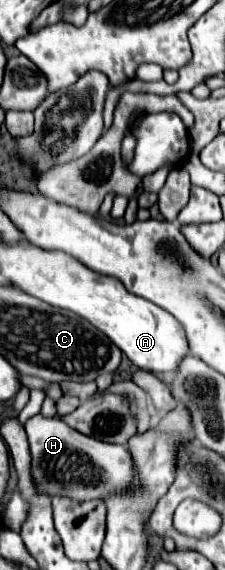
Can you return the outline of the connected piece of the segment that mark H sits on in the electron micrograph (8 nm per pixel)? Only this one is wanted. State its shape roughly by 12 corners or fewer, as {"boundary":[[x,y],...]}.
{"boundary":[[60,417],[24,423],[38,491],[104,499],[136,483],[124,445]]}

